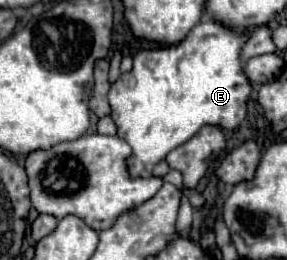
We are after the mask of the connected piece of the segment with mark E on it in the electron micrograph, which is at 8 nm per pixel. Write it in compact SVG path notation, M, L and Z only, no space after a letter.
M206 17L178 45L144 49L134 57L132 71L122 73L108 93L112 119L118 127L118 137L128 141L128 145L132 147L130 173L134 173L134 177L152 177L154 165L162 161L170 153L170 149L176 149L178 145L194 137L204 125L236 129L242 123L252 93L252 85L244 73L244 61L240 59L240 51L244 49L248 39L250 33L238 33L224 23Z

